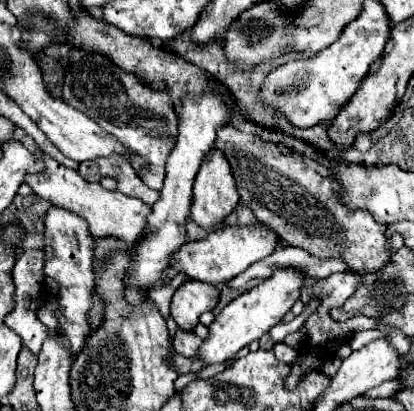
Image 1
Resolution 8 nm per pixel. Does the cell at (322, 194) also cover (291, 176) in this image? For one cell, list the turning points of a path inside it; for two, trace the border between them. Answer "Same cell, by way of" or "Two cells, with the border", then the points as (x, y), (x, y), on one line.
Same cell, by way of (309, 178)

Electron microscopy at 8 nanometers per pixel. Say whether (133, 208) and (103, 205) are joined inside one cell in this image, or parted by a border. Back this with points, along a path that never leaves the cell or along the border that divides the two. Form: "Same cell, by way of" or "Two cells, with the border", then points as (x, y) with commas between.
Same cell, by way of (116, 205)

